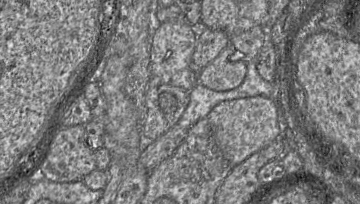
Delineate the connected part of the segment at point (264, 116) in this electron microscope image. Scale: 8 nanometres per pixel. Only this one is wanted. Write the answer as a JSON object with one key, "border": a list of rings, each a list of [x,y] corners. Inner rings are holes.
{"border":[[[255,96],[220,102],[207,116],[214,139],[231,168],[280,136],[277,108],[269,97]]]}

